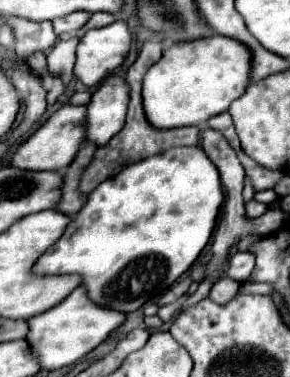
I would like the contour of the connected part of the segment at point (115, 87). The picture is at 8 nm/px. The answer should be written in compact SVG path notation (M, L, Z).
M112 75L92 95L86 105L86 143L96 147L106 145L122 127L128 107L128 85L124 79Z

